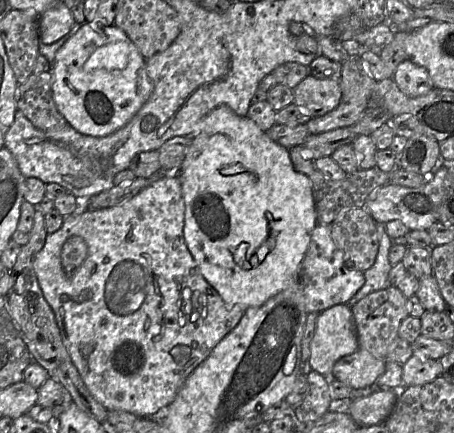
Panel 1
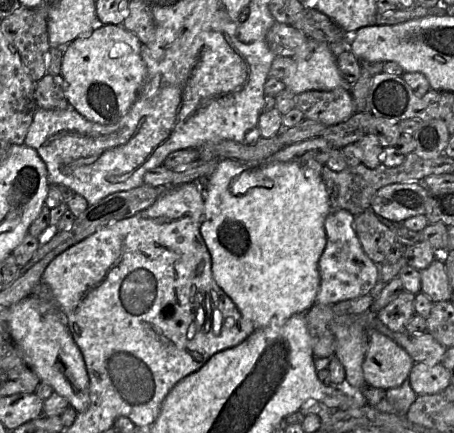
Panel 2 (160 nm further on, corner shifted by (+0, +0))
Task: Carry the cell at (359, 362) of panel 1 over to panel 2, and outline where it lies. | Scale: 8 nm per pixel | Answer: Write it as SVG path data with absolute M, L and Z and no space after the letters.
M368 330L368 347L362 369L367 386L385 390L408 380L415 362L409 353L389 337Z

